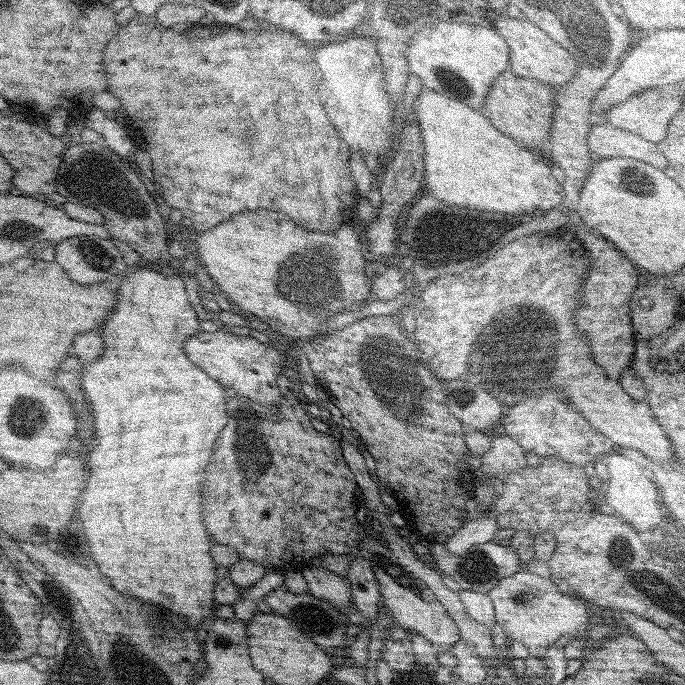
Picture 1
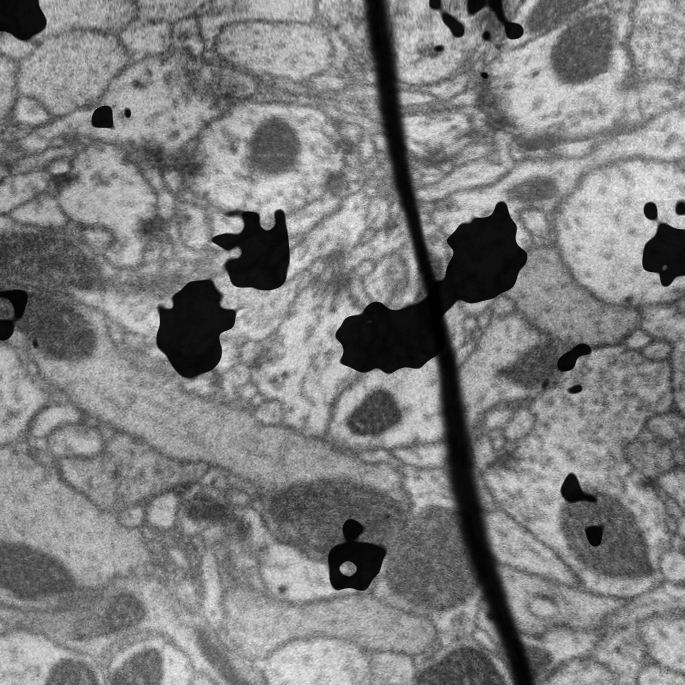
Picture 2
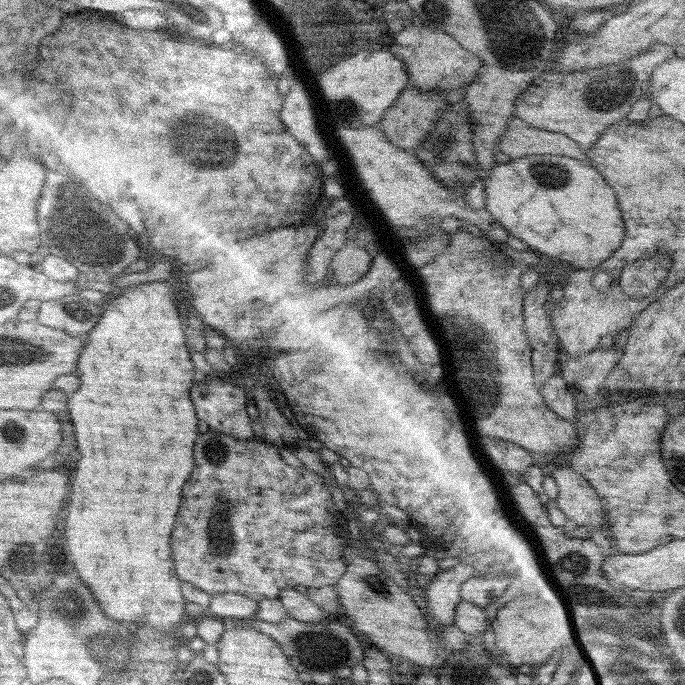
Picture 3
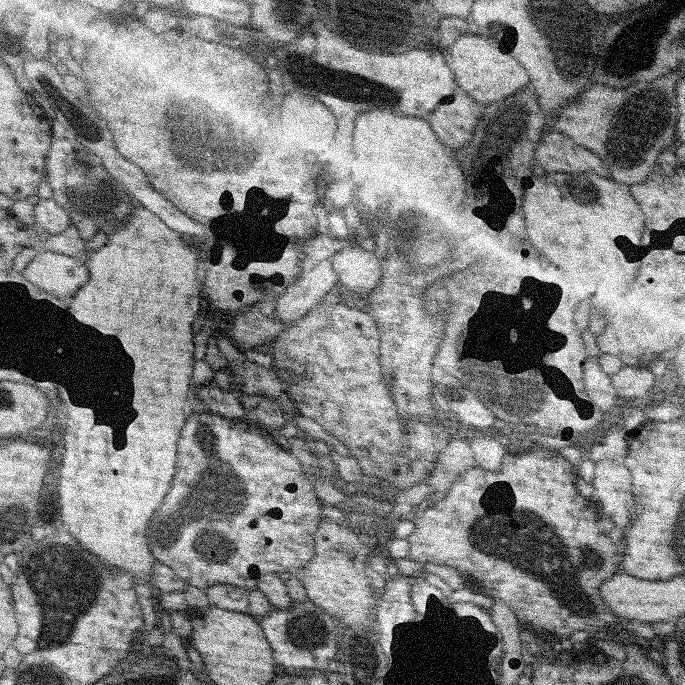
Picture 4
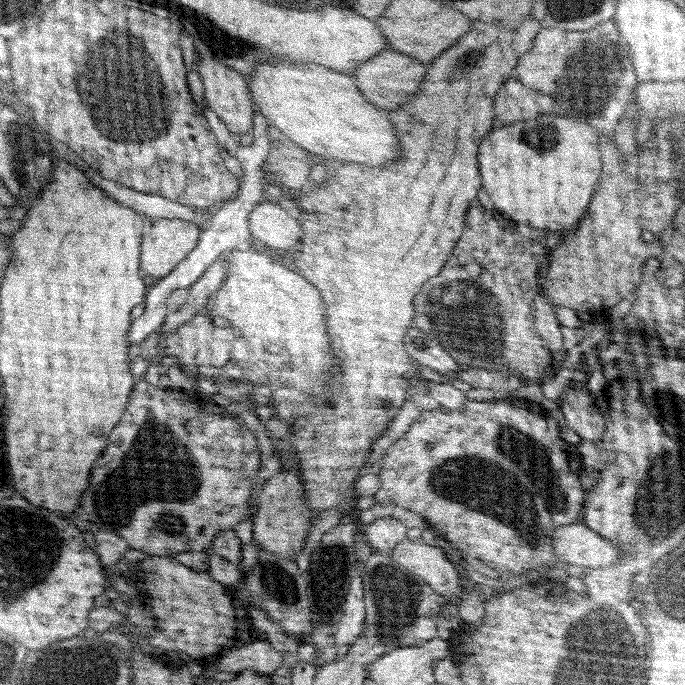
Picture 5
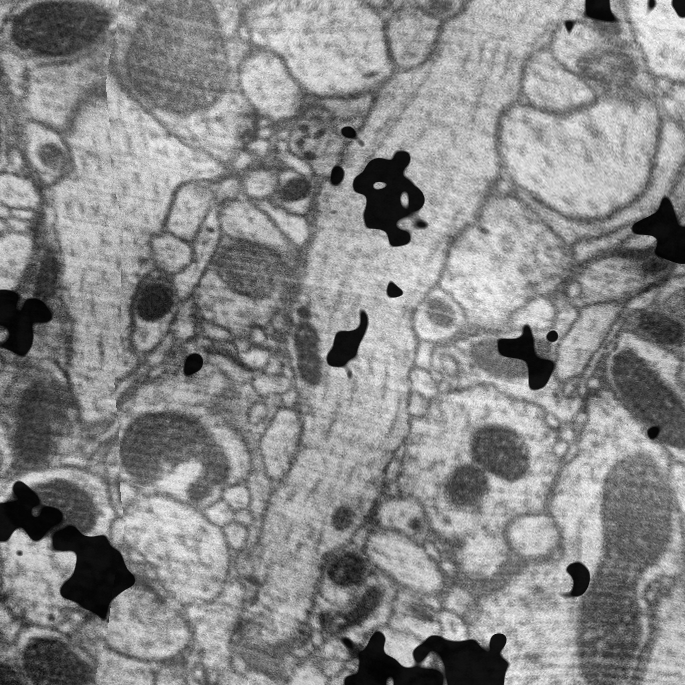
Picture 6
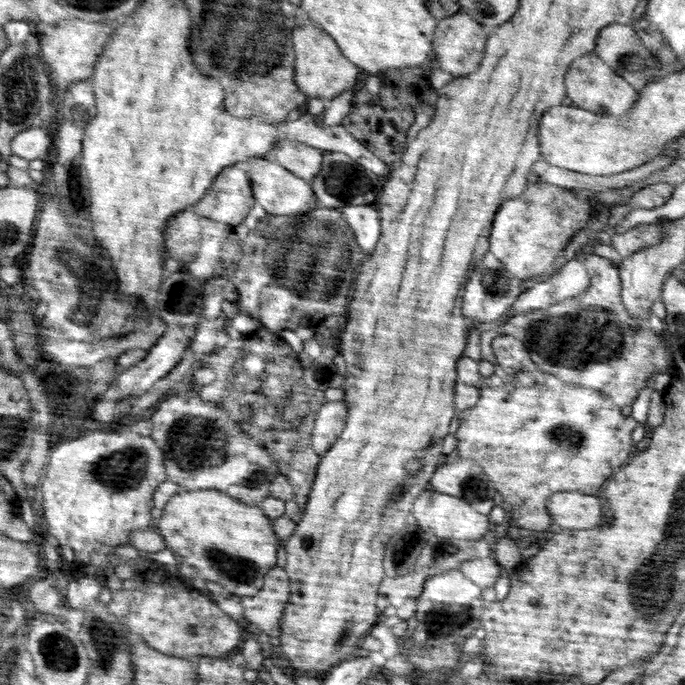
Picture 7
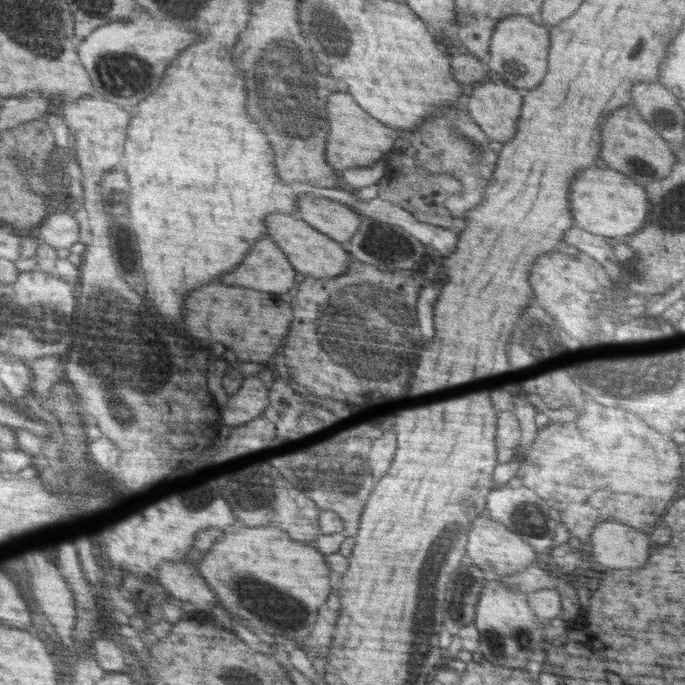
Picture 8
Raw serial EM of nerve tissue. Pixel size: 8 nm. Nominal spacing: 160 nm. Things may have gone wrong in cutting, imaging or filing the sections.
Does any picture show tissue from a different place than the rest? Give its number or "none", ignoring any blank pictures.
2

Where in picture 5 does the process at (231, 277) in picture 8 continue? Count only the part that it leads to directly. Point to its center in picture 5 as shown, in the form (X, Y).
(167, 242)

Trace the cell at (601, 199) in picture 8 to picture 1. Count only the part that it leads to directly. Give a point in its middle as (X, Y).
(634, 203)

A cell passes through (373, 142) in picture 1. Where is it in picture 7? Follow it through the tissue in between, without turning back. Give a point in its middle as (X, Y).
(322, 70)

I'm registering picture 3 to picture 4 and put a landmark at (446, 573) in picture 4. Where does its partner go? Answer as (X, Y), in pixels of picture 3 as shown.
(478, 575)

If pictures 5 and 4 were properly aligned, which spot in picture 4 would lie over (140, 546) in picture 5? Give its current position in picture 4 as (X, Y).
(185, 578)

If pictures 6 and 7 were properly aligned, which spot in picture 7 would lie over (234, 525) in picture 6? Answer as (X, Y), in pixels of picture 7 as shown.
(287, 524)

